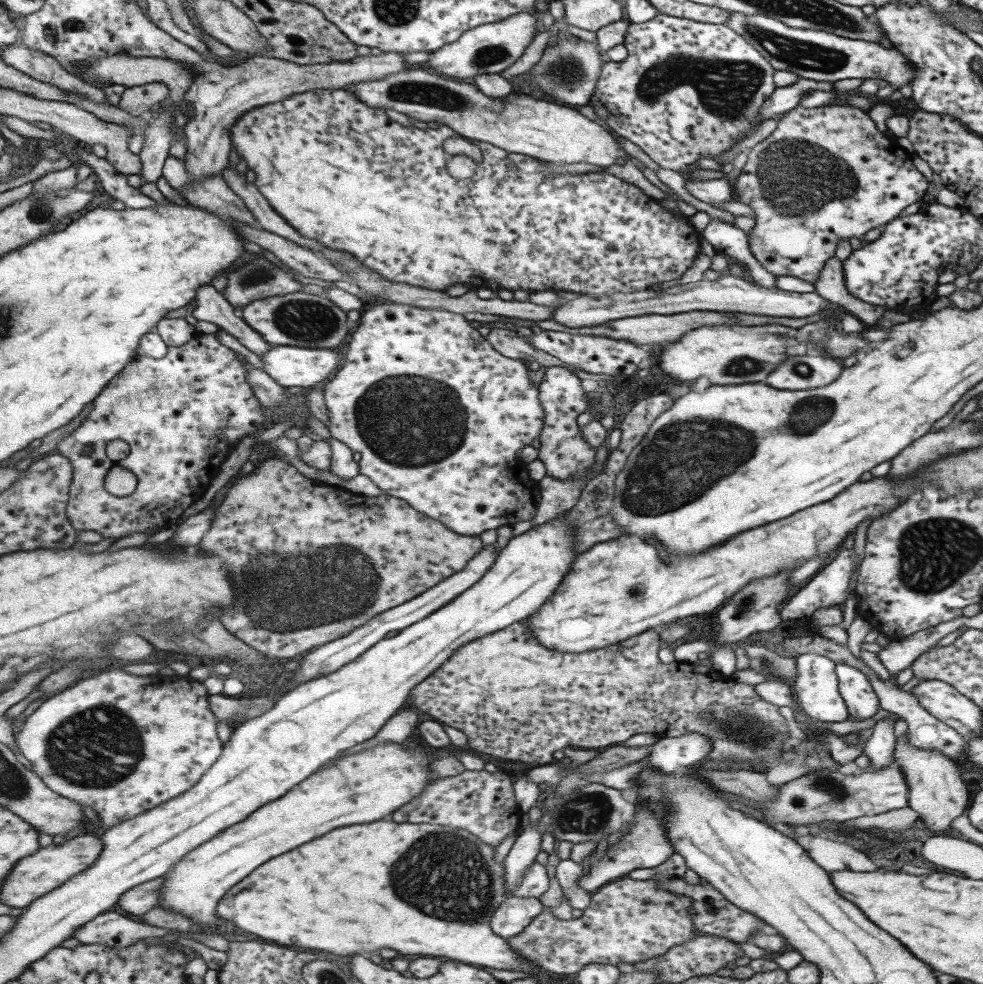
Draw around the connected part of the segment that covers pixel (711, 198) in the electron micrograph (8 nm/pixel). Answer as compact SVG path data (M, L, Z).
M683 175L685 190L695 198L709 205L733 201L733 182L730 178L695 181Z

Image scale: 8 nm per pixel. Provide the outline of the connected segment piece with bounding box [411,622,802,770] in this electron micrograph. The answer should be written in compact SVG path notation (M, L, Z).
M521 622L520 624L509 626L507 629L497 630L497 633L489 634L487 637L479 638L468 646L459 649L450 660L448 660L439 671L433 673L427 681L417 685L412 690L411 705L427 713L431 718L462 731L468 738L468 747L472 751L490 755L491 757L503 758L505 760L515 760L517 762L526 762L527 764L549 765L553 760L553 752L562 750L565 746L579 747L580 753L588 749L602 749L613 745L623 743L633 734L643 734L649 732L664 737L681 736L683 733L698 732L707 737L711 742L711 752L705 755L709 760L731 760L733 762L751 762L755 770L755 762L761 768L767 768L770 764L775 765L782 762L785 758L785 752L793 754L791 749L797 750L802 742L797 738L789 736L789 730L785 725L785 719L777 711L777 706L762 700L754 691L754 686L742 684L729 677L717 674L710 667L708 662L671 662L661 663L657 660L657 650L661 648L659 636L655 629L649 629L645 634L631 636L619 644L605 646L599 650L583 652L583 654L561 654L557 650L549 650L543 644L539 644L537 638L533 638L532 628L529 624Z

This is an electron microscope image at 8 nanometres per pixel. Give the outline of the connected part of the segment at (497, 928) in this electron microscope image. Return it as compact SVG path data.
M509 896L493 915L491 926L495 934L508 939L521 934L543 909L539 898Z

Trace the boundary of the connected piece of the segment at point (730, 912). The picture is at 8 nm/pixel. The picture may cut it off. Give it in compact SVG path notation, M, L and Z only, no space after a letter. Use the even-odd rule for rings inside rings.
M653 875L650 879L655 881L657 888L663 888L663 890L667 890L671 894L691 899L688 913L698 934L713 935L714 937L729 939L734 943L741 943L747 942L753 933L760 932L761 928L765 928L761 919L737 908L710 885L706 885L705 887L699 884L691 886L686 884L682 877L663 877L663 875Z

